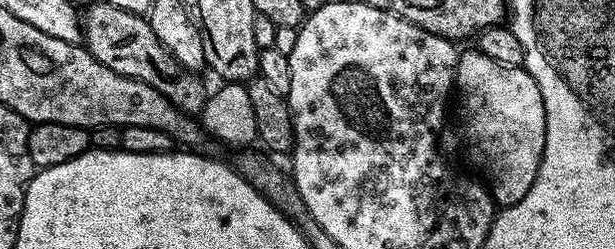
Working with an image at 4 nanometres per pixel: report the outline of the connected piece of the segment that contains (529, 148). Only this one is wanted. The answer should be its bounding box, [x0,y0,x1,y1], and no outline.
[454,49,546,208]

